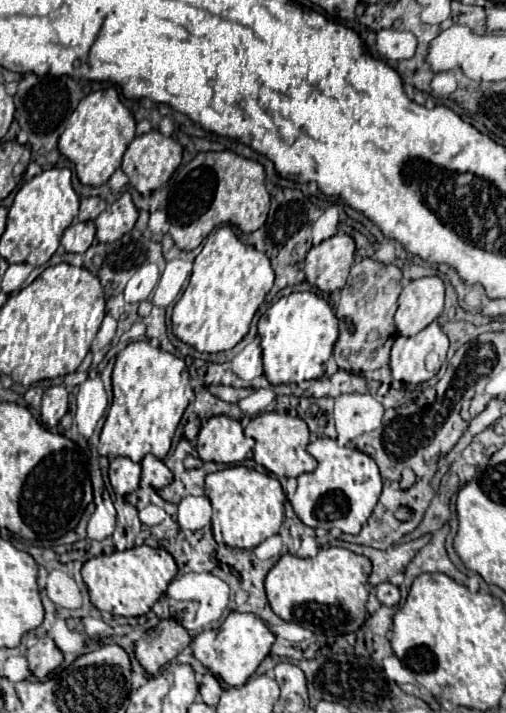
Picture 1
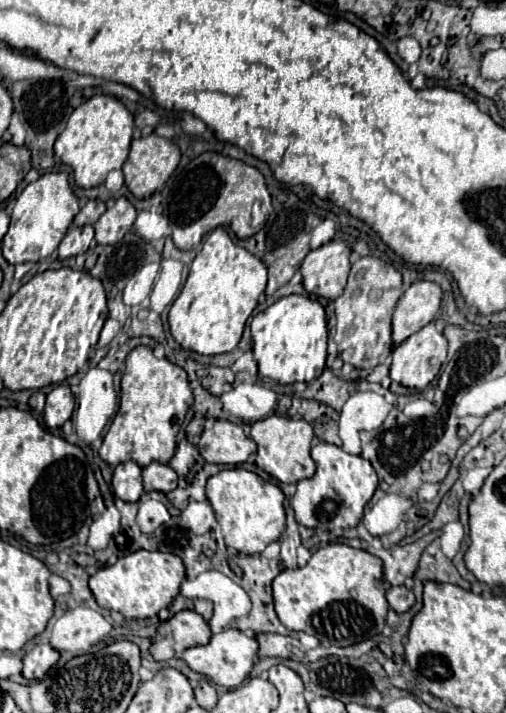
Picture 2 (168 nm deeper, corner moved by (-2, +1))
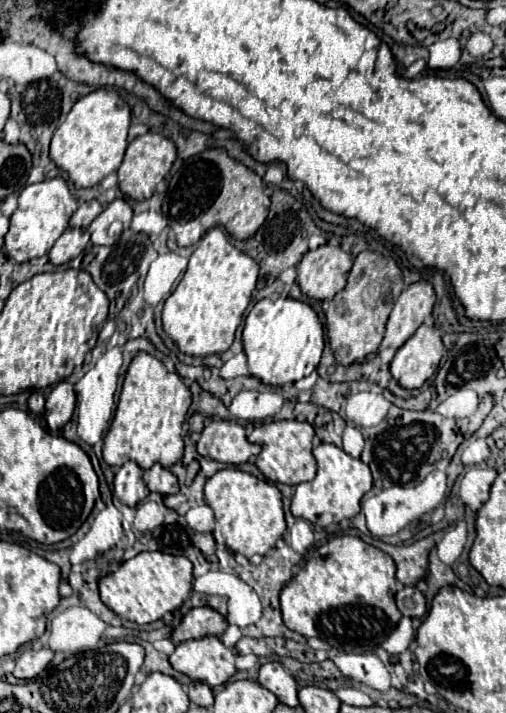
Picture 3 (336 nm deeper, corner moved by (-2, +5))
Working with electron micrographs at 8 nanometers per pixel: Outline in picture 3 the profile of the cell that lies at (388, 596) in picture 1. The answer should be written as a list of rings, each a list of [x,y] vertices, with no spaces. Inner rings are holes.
[[[402,587],[396,593],[396,605],[408,617],[422,617],[426,613],[426,599],[416,587]]]

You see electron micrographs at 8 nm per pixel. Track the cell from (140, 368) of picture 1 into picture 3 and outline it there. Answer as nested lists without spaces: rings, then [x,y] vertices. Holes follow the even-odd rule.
[[[140,351],[126,371],[116,415],[104,437],[104,461],[112,467],[118,467],[122,465],[124,455],[136,461],[142,469],[148,469],[154,463],[170,467],[180,461],[184,453],[184,441],[180,433],[190,409],[190,401],[192,393],[184,385],[182,377],[176,371],[168,371],[156,357]]]

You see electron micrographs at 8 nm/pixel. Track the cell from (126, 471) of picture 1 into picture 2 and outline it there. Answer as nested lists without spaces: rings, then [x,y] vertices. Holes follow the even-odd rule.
[[[126,461],[120,463],[114,469],[114,477],[112,477],[112,487],[114,493],[128,503],[136,503],[140,499],[140,495],[144,493],[142,489],[142,469],[134,463],[134,461]]]

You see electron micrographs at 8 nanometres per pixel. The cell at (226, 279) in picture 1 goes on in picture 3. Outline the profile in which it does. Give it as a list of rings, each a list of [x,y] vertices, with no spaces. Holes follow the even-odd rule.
[[[220,227],[210,229],[198,241],[182,281],[162,309],[164,331],[182,353],[206,357],[212,353],[224,353],[232,345],[234,333],[242,323],[244,311],[256,289],[258,269],[258,263],[236,249]]]

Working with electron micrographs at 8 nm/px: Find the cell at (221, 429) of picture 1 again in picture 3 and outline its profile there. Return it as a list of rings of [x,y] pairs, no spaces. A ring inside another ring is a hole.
[[[224,419],[210,421],[204,427],[196,449],[204,457],[232,465],[246,463],[252,455],[260,453],[260,445],[250,443],[244,435],[244,429],[236,421]]]

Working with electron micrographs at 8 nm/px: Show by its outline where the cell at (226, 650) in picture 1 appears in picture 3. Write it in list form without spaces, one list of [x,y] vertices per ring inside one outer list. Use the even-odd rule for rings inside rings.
[[[202,637],[176,645],[170,663],[190,679],[216,687],[226,683],[238,671],[236,657],[236,649],[228,647],[220,637]]]

